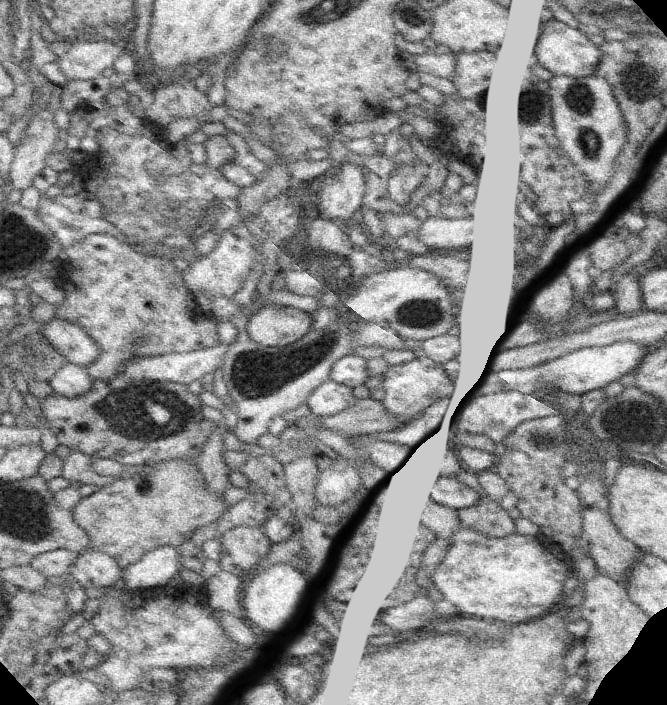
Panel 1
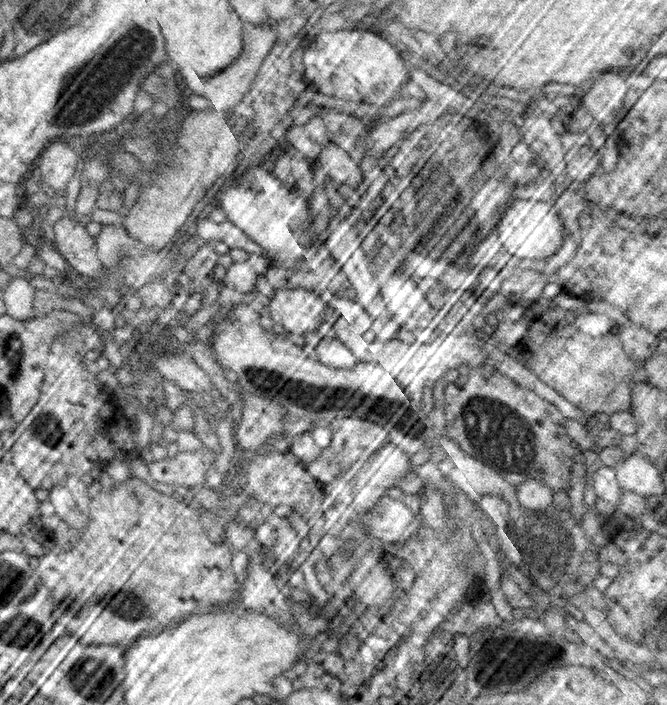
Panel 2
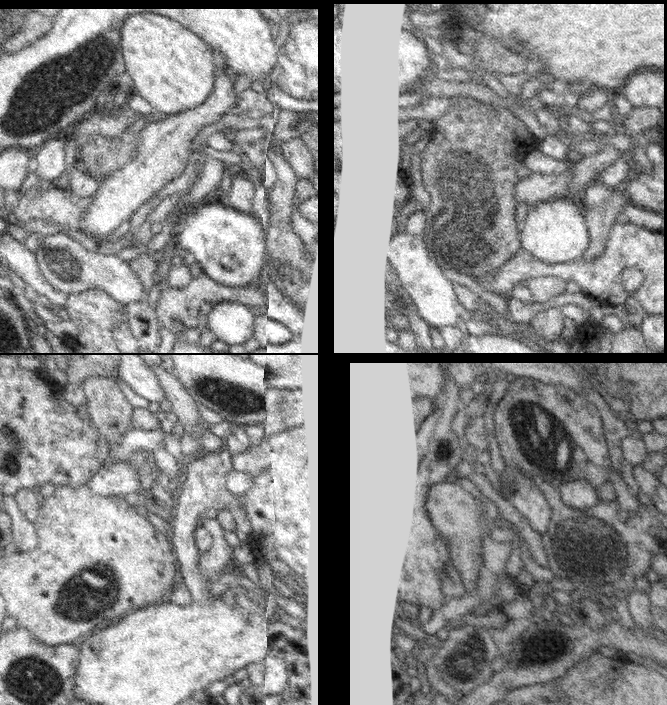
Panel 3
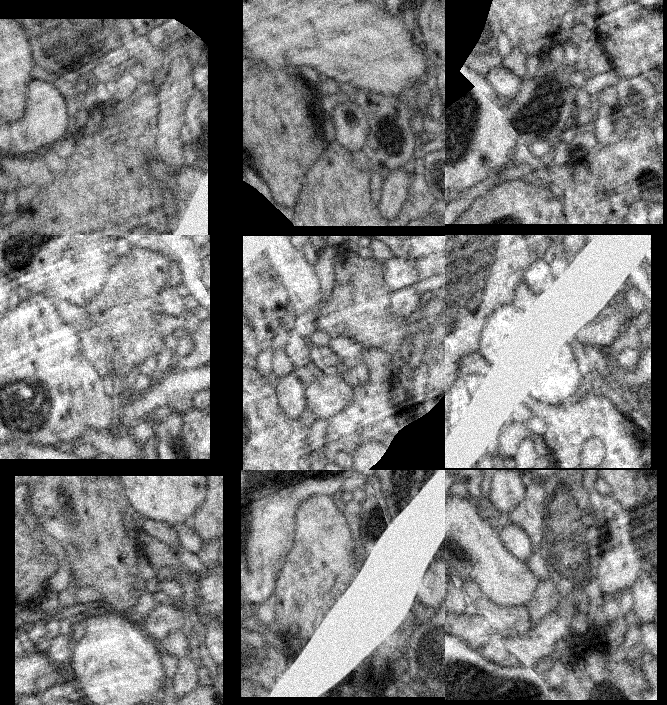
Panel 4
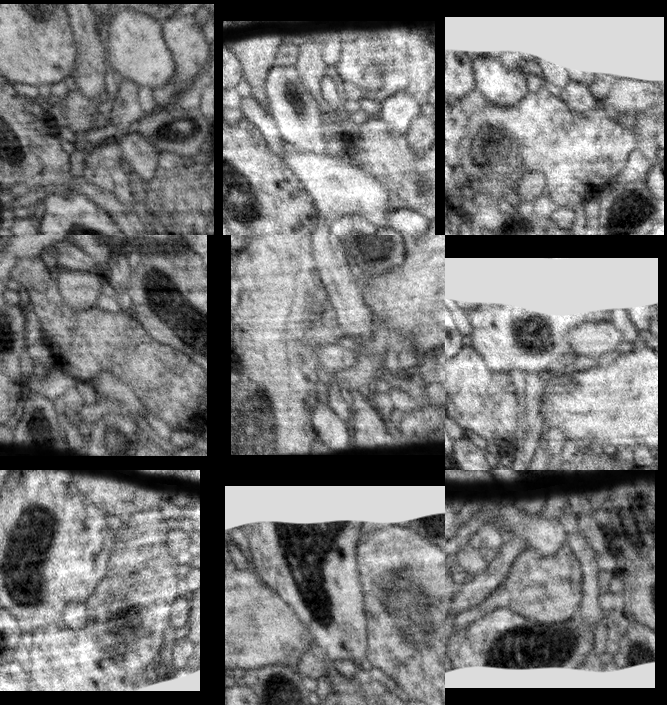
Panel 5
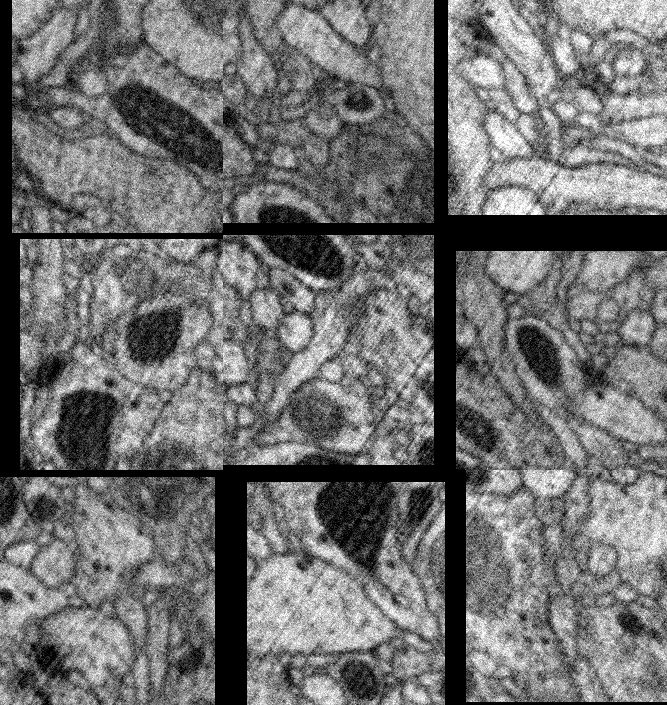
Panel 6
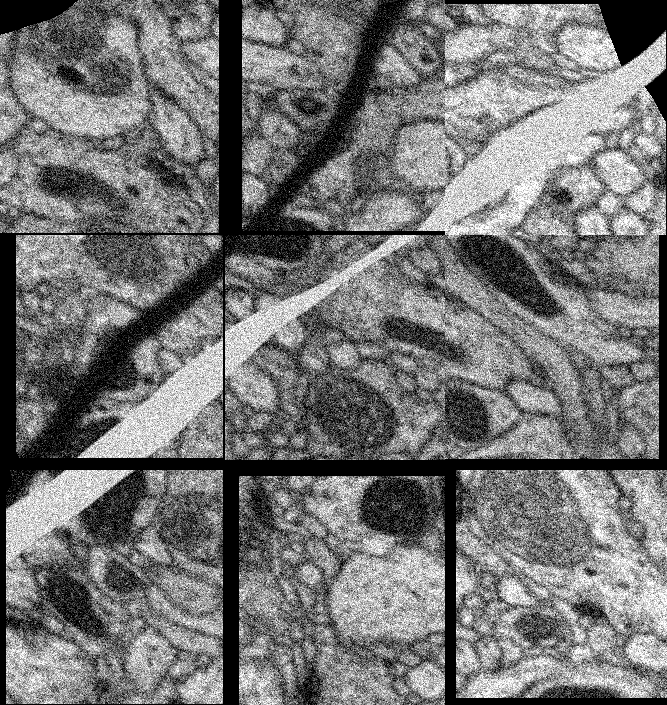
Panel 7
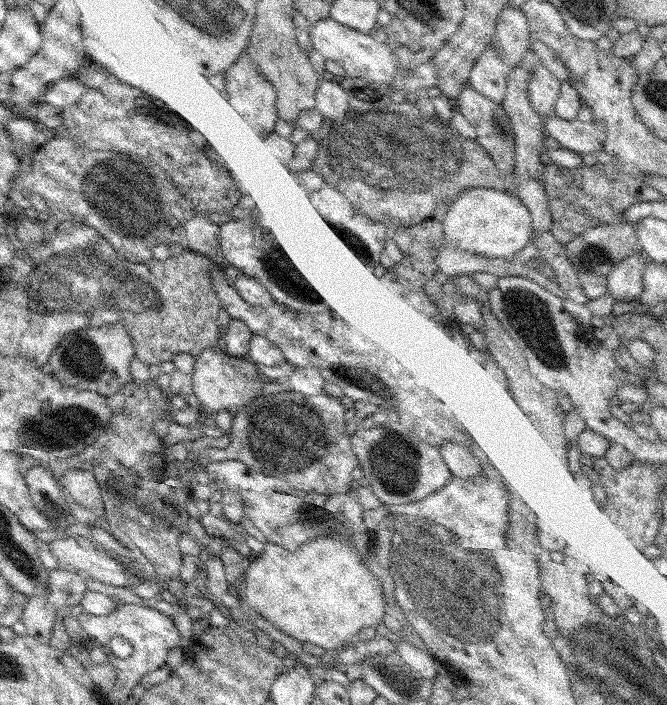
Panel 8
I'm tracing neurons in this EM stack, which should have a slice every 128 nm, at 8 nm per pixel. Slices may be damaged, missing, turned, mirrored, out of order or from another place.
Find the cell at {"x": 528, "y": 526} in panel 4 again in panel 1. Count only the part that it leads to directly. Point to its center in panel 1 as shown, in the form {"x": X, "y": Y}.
{"x": 330, "y": 396}

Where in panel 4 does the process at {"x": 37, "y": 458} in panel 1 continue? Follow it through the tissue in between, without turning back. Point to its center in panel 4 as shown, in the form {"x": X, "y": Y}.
{"x": 328, "y": 394}

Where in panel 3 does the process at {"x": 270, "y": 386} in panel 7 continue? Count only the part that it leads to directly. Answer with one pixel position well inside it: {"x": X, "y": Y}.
{"x": 132, "y": 369}

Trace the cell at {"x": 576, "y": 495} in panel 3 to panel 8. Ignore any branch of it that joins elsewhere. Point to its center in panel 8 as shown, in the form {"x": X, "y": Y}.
{"x": 460, "y": 461}

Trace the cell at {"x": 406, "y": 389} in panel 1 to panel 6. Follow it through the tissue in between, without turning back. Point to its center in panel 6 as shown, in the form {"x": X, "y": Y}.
{"x": 268, "y": 311}

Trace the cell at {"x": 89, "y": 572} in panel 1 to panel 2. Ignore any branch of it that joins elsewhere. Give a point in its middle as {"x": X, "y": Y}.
{"x": 639, "y": 345}

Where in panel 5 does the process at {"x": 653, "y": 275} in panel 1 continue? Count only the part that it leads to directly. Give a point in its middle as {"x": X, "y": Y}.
{"x": 78, "y": 291}

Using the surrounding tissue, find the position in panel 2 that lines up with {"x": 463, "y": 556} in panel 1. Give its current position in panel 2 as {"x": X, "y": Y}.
{"x": 378, "y": 119}

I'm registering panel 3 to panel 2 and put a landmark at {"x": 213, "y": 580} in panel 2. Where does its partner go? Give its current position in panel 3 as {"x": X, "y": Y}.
{"x": 157, "y": 583}

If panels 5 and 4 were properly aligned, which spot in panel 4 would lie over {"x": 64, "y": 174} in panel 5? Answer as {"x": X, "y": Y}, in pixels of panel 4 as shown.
{"x": 132, "y": 608}

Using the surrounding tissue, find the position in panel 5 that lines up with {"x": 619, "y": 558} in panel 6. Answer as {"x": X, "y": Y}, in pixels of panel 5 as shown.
{"x": 551, "y": 172}

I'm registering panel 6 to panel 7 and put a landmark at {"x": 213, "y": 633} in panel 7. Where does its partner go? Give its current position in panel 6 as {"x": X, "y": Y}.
{"x": 114, "y": 578}

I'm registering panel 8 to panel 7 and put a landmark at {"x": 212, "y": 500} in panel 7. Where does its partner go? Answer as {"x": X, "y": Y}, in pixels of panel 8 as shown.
{"x": 129, "y": 466}

